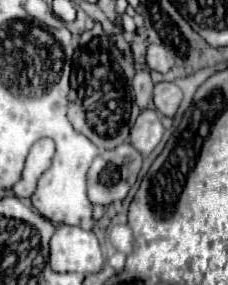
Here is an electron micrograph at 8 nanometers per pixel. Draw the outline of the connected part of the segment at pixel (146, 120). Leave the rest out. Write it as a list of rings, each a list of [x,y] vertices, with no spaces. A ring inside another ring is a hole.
[[[144,110],[138,118],[136,124],[130,132],[130,144],[146,158],[162,140],[164,126],[158,118],[156,110]]]

